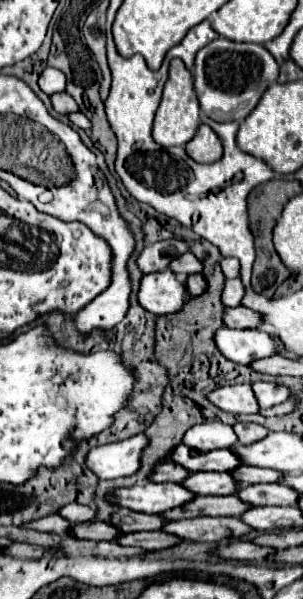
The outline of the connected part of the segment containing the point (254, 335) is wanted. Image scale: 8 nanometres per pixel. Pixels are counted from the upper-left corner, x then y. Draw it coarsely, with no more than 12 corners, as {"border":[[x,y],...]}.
{"border":[[222,328],[216,344],[246,366],[278,356],[274,336],[262,330]]}

